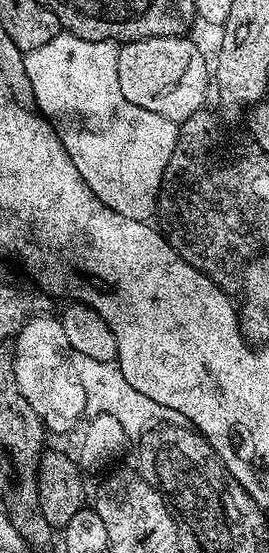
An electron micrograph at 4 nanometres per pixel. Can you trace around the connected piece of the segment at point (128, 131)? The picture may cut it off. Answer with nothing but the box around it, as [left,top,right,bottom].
[23,32,179,220]

